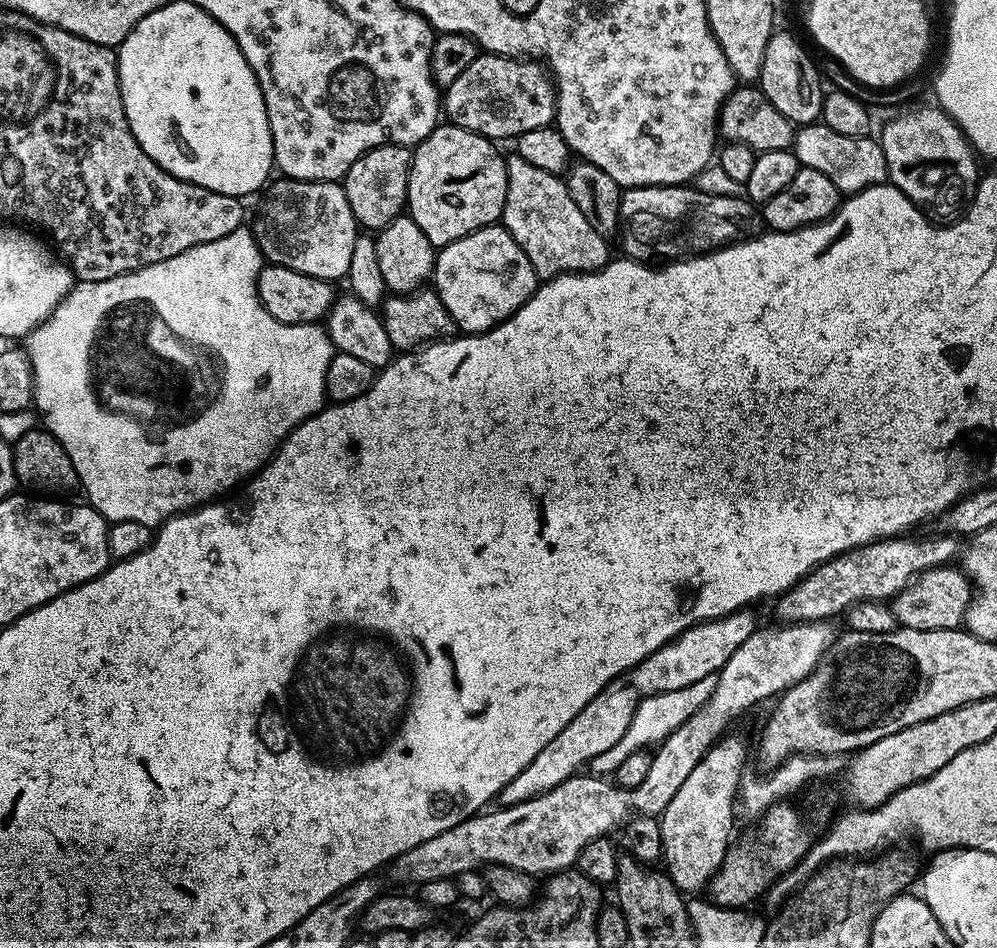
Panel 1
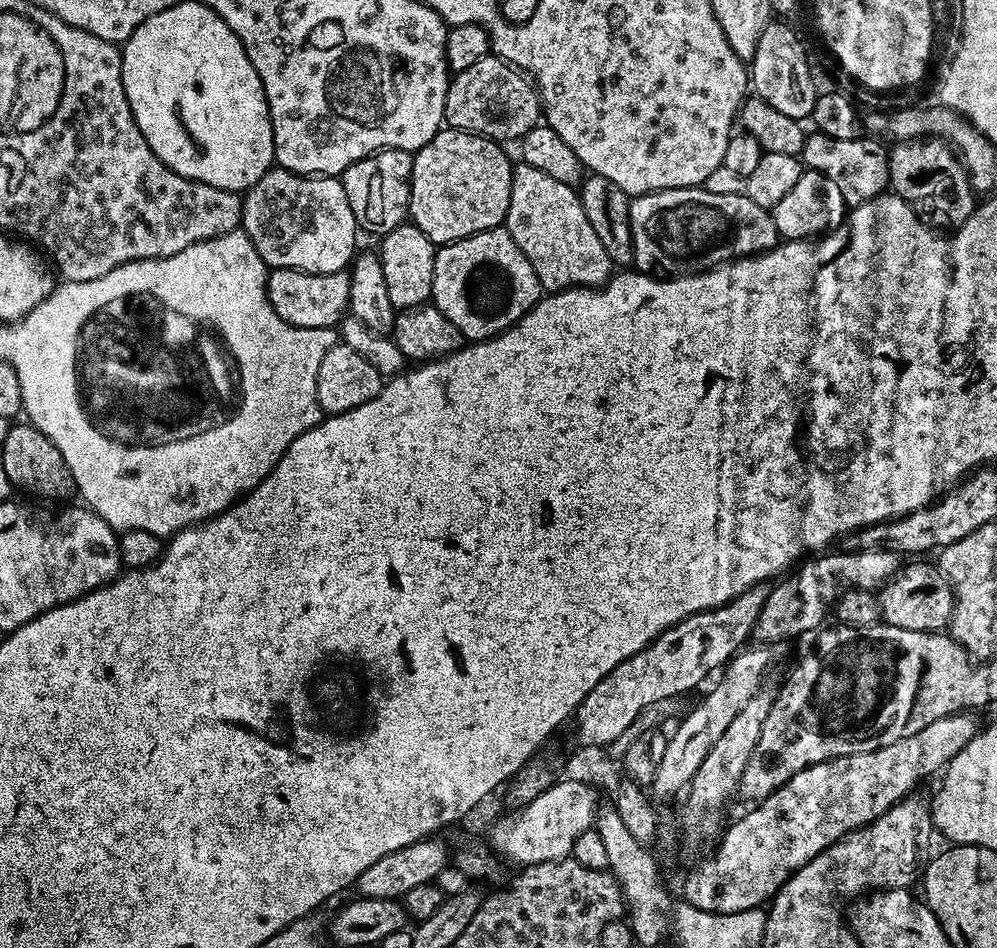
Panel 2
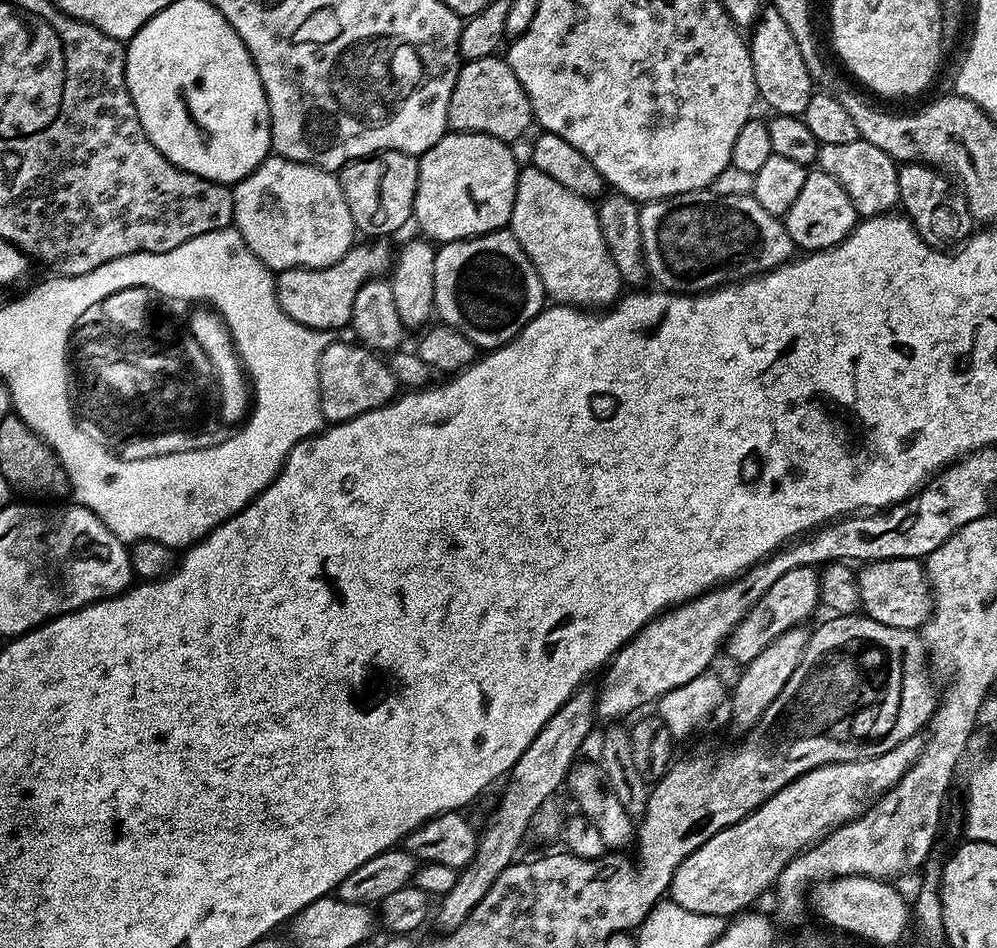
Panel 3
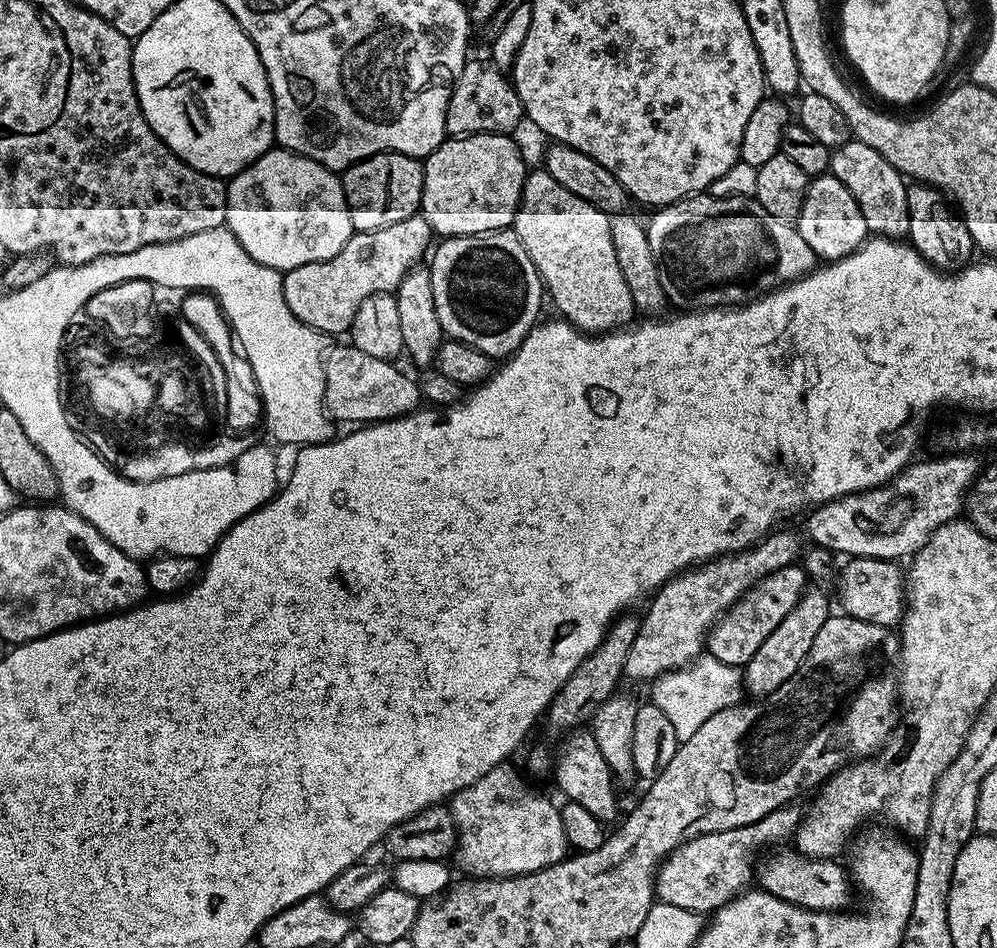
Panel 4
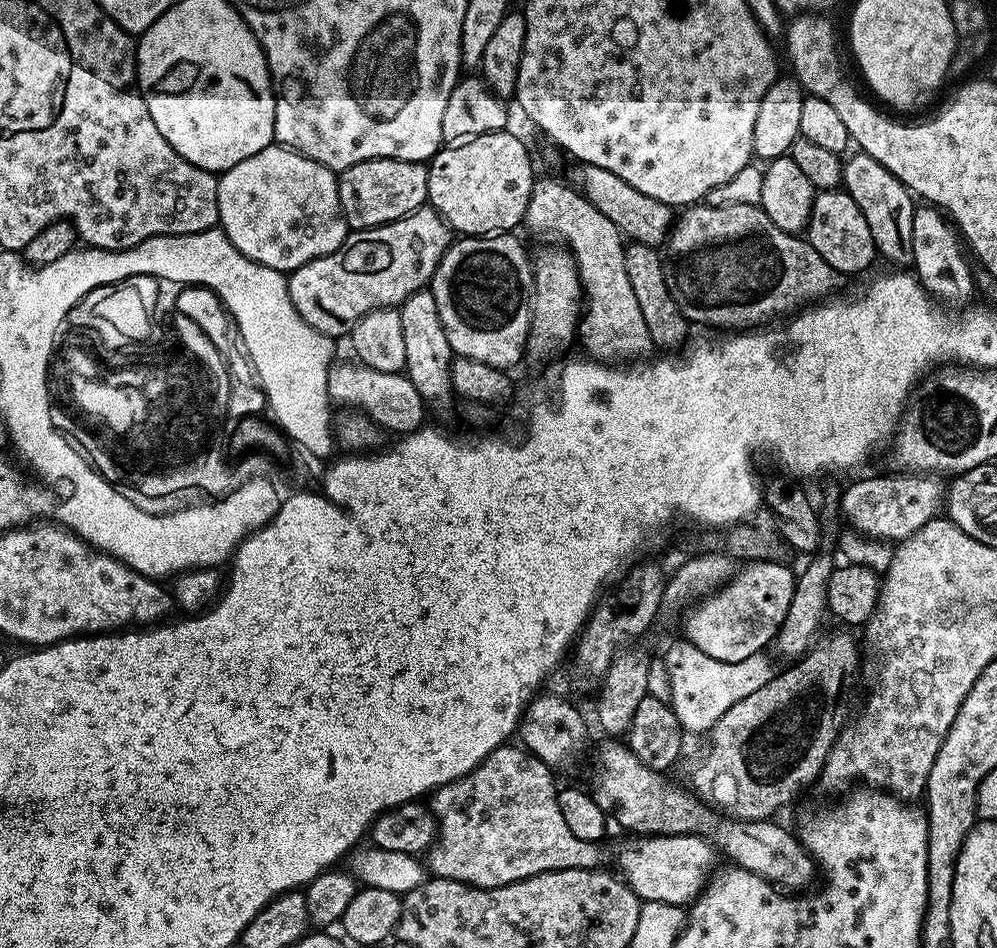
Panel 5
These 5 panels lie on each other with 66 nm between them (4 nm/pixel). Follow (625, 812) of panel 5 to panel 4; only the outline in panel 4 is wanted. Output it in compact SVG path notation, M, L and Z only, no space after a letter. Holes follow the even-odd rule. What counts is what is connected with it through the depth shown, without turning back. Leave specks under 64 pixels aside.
M792 846L781 847L768 855L772 854L773 856L766 857L764 861L761 859L754 868L755 879L758 884L760 880L759 887L763 891L815 912L839 912L849 907L848 899L851 898L852 892L854 893L854 888L845 869L843 872L836 865L835 859L806 856Z

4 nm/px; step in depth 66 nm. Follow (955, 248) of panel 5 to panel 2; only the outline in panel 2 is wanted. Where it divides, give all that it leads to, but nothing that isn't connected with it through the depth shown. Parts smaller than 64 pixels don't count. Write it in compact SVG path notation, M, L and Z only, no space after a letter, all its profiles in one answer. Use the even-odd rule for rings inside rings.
M940 138L901 140L888 153L891 191L902 197L921 222L933 230L955 230L970 218L978 203L968 169L951 143Z

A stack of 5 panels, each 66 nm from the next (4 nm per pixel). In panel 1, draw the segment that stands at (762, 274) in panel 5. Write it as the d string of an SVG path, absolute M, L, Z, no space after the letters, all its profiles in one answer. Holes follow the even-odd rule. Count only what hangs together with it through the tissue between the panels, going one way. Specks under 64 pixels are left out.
M695 186L625 188L620 194L618 240L624 243L623 255L629 260L683 260L751 238L761 228L761 213L743 195L711 196Z

